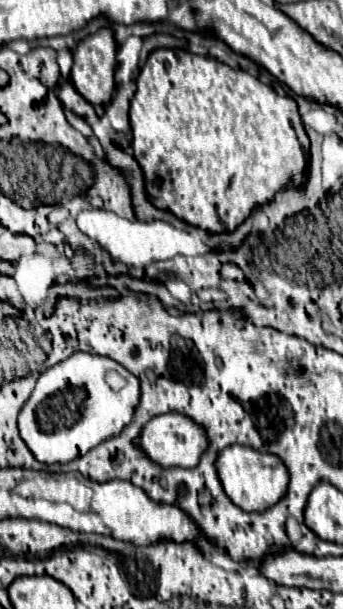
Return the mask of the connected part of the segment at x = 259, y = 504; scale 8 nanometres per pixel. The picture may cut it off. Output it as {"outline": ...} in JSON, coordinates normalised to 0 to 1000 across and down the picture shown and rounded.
{"outline":[[[679,729],[650,736],[627,755],[627,772],[644,788],[650,808],[668,814],[668,821],[720,841],[778,837],[778,831],[813,824],[813,818],[825,818],[825,811],[837,808],[843,778],[825,759],[813,759],[813,752],[802,752],[796,745],[749,742],[726,732]]]}

